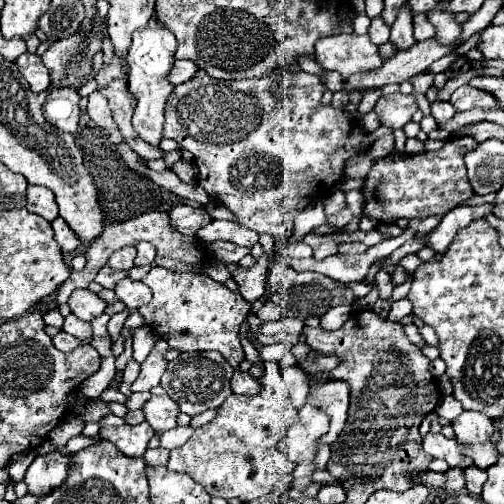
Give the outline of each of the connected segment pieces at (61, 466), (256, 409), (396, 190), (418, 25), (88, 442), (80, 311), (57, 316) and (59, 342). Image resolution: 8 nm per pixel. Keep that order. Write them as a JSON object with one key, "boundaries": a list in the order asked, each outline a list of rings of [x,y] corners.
{"boundaries":[[[[58,450],[36,456],[24,478],[28,484],[28,492],[42,494],[42,492],[50,492],[50,488],[60,486],[68,476],[70,462],[72,456],[66,456]]],[[[264,362],[264,368],[266,372],[260,378],[260,394],[232,394],[224,400],[216,418],[204,424],[204,430],[196,430],[184,446],[170,450],[170,460],[166,466],[170,470],[190,474],[198,484],[206,488],[210,496],[252,502],[262,496],[266,498],[276,494],[281,502],[282,495],[292,486],[294,462],[290,462],[276,444],[286,436],[290,424],[296,422],[298,410],[292,406],[290,398],[280,386],[282,374],[278,362]]],[[[455,137],[446,140],[446,144],[436,152],[422,152],[422,154],[390,154],[386,158],[380,158],[372,164],[370,174],[366,176],[360,192],[364,198],[362,214],[360,218],[374,218],[376,222],[394,224],[400,218],[428,218],[428,216],[444,216],[452,208],[464,204],[468,198],[474,196],[474,188],[470,188],[468,176],[466,176],[466,164],[464,155],[466,151],[473,149],[477,142],[471,137]]],[[[414,14],[414,38],[428,40],[434,36],[434,26],[426,20],[426,14]]],[[[81,434],[71,438],[65,447],[71,454],[75,454],[76,452],[83,450],[84,448],[88,448],[92,446],[92,444],[96,444],[96,442],[99,441],[100,439],[88,438]]],[[[78,290],[78,292],[72,292],[72,296],[68,300],[68,306],[70,306],[74,316],[90,322],[92,318],[96,318],[98,314],[104,312],[106,302],[100,296],[92,294],[90,290]]],[[[58,308],[47,311],[44,315],[44,322],[46,325],[57,328],[59,331],[63,330],[64,317],[60,314]]],[[[58,332],[58,334],[56,334],[52,340],[54,340],[54,346],[56,346],[58,350],[62,350],[62,352],[76,350],[76,348],[82,344],[78,338],[74,338],[74,336],[66,334],[66,332]]]]}

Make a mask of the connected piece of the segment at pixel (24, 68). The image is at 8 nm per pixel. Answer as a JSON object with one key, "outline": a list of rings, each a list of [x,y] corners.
{"outline":[[[24,52],[24,54],[16,60],[16,66],[18,66],[18,70],[22,72],[22,76],[28,80],[32,92],[42,92],[42,90],[46,90],[46,88],[50,86],[48,68],[44,66],[44,62],[42,62],[42,58],[40,58],[38,54]]]}

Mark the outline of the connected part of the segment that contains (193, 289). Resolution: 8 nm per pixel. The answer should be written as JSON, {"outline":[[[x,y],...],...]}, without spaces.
{"outline":[[[154,266],[142,282],[152,290],[152,300],[150,304],[138,308],[138,312],[144,322],[170,344],[170,348],[180,352],[218,350],[232,364],[232,368],[238,368],[244,360],[240,324],[246,320],[250,310],[250,304],[238,292],[230,292],[224,284],[206,274],[170,272],[160,266]]]}

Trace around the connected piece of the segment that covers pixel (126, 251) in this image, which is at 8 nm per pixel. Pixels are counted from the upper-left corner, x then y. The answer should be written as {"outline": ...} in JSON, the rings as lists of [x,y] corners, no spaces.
{"outline":[[[124,246],[108,258],[108,266],[114,270],[130,270],[134,266],[134,258],[136,258],[136,246]]]}

